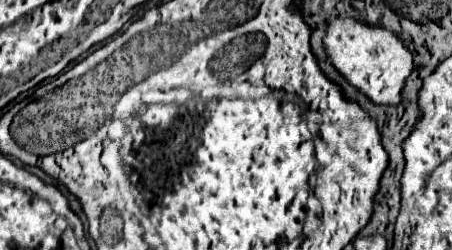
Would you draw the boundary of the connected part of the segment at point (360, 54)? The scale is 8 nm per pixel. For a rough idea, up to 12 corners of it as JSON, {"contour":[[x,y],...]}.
{"contour":[[338,17],[322,45],[376,105],[398,105],[414,57],[392,31]]}

